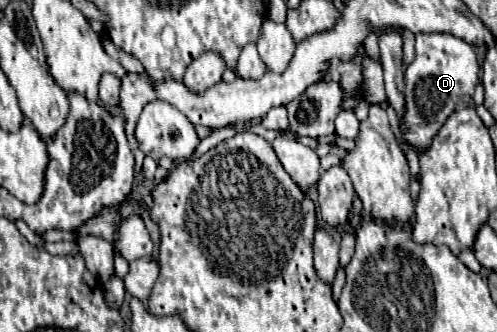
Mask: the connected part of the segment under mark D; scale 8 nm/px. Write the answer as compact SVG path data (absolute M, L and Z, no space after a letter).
M449 33L417 35L415 61L405 69L405 99L407 113L401 121L405 139L423 151L429 147L433 135L447 121L447 117L461 107L473 105L473 91L479 83L479 63L473 47Z

